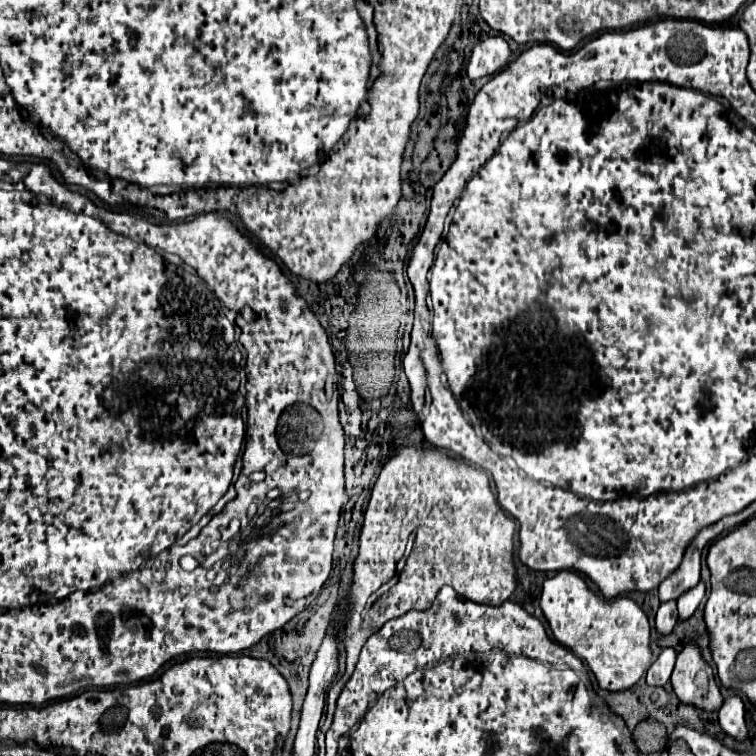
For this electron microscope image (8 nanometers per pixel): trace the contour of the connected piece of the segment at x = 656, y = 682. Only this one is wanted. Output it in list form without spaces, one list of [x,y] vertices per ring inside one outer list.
[[[663,648],[661,654],[657,656],[657,660],[651,664],[651,668],[647,670],[647,684],[651,686],[663,686],[669,682],[673,666],[675,666],[675,650],[673,648]]]

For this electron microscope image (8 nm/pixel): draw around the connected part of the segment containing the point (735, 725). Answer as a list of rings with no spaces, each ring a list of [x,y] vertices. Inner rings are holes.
[[[731,694],[723,700],[723,706],[719,708],[719,724],[729,736],[737,740],[743,740],[747,736],[745,706],[737,694]]]

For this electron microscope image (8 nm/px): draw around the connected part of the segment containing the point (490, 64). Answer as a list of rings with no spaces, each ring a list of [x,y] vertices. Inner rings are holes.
[[[501,36],[485,38],[473,48],[471,60],[467,64],[467,76],[477,80],[501,72],[509,64],[511,53],[508,43]]]

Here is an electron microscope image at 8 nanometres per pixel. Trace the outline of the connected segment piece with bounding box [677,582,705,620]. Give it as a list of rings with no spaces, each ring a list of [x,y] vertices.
[[[699,582],[699,584],[697,584],[697,586],[693,586],[691,590],[687,590],[687,594],[681,594],[681,596],[679,596],[679,600],[677,600],[679,620],[689,618],[689,616],[697,610],[697,606],[701,604],[703,596],[705,596],[705,584],[703,584],[703,582]]]

